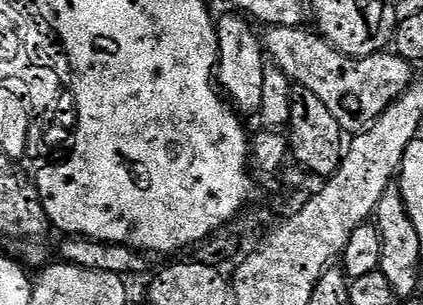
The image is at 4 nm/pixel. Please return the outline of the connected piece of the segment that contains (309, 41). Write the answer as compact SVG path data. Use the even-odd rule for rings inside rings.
M284 26L267 28L262 37L267 56L290 81L316 93L340 125L343 134L364 133L402 92L400 82L406 73L400 68L400 55L381 51L370 56L350 57L317 32L310 33L306 30L302 27Z

